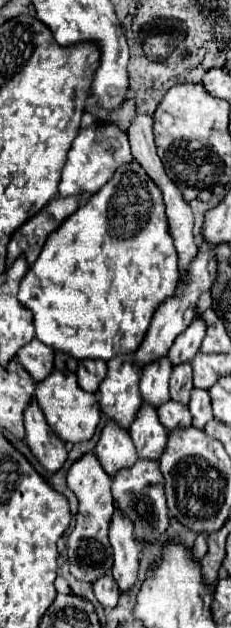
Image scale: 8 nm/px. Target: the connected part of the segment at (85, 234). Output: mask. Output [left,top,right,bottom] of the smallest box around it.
[18,163,180,361]

